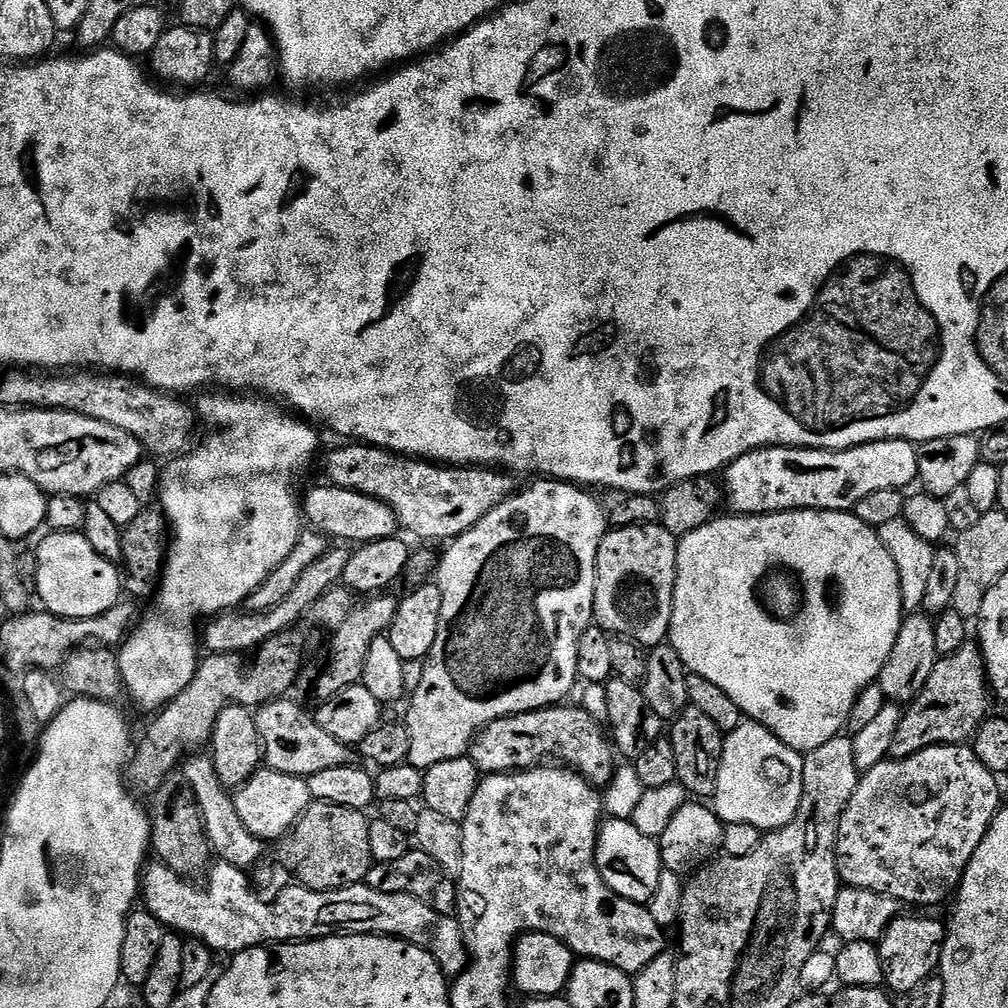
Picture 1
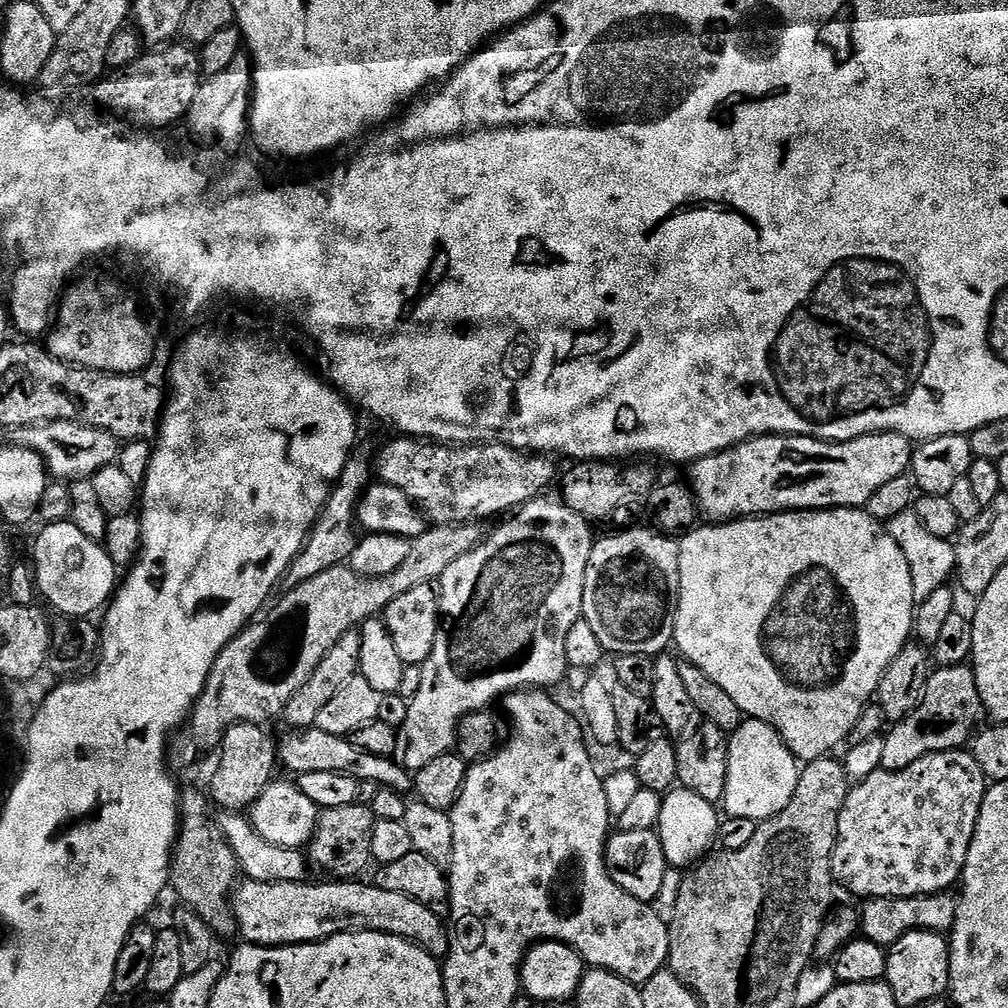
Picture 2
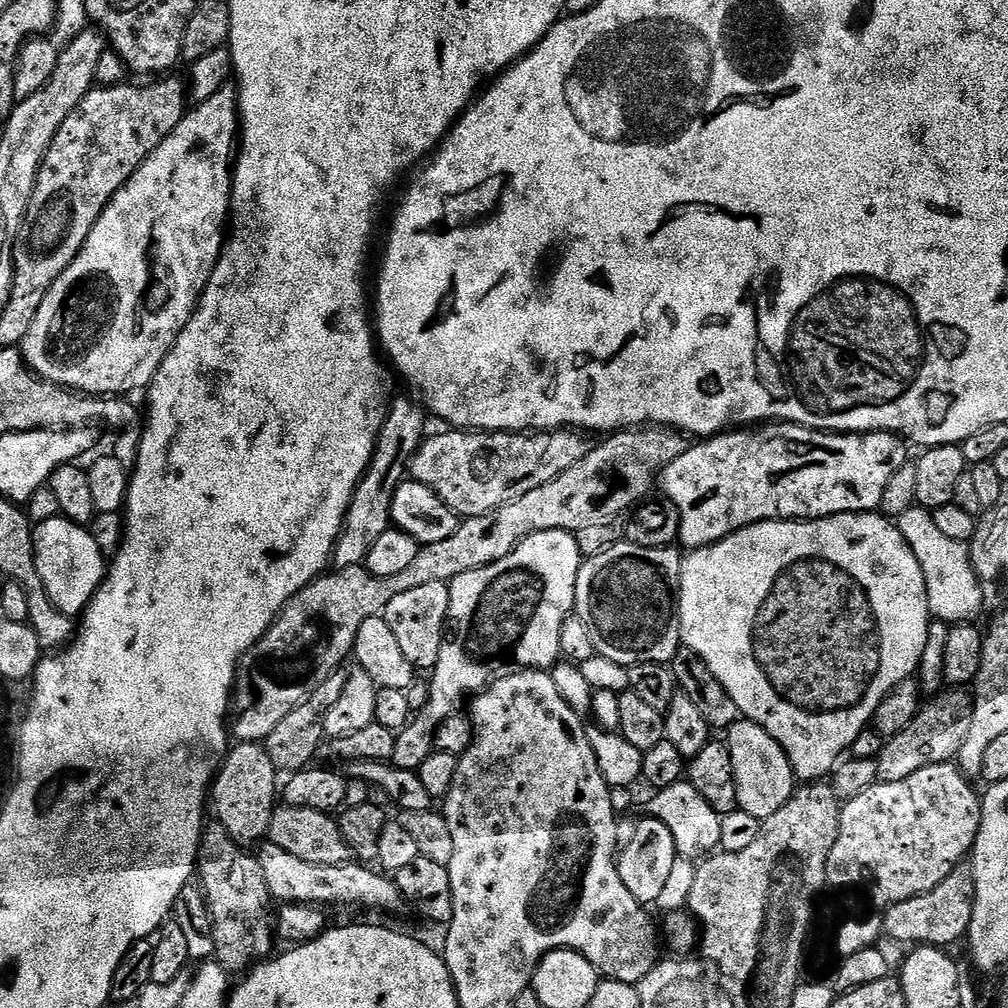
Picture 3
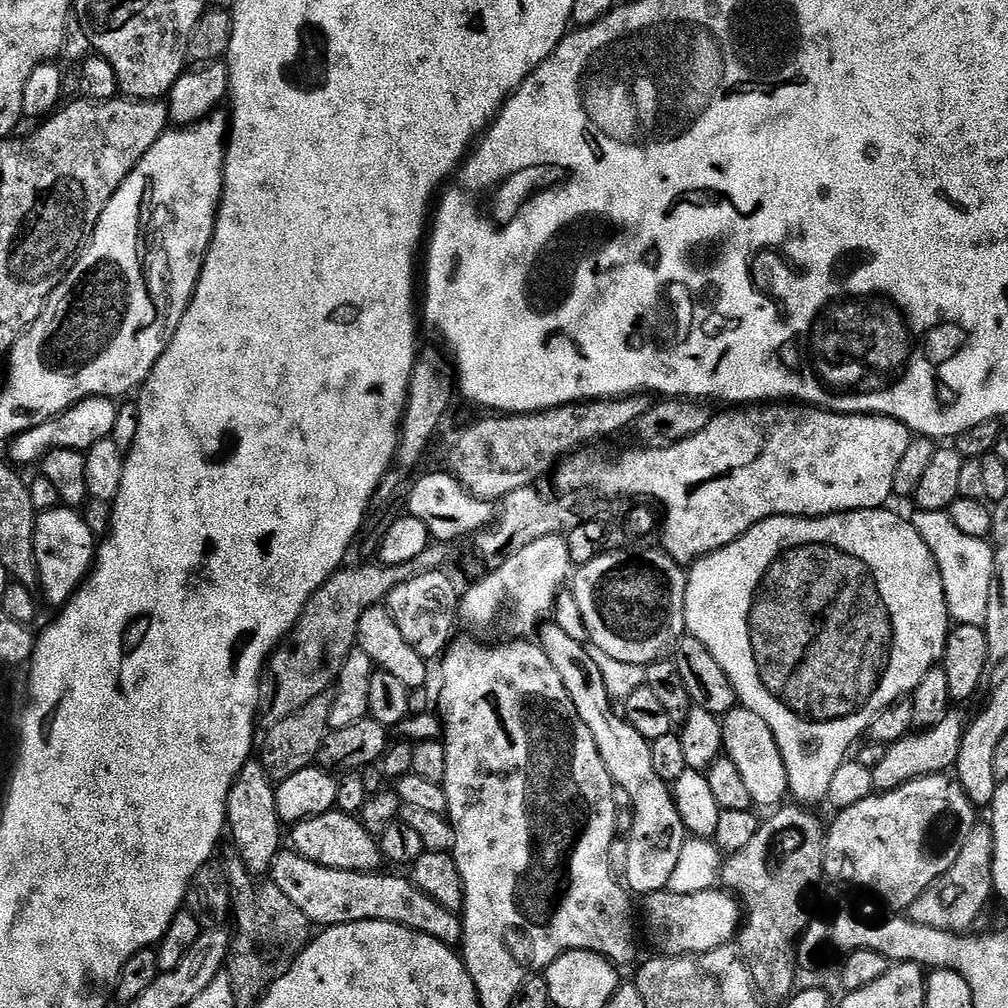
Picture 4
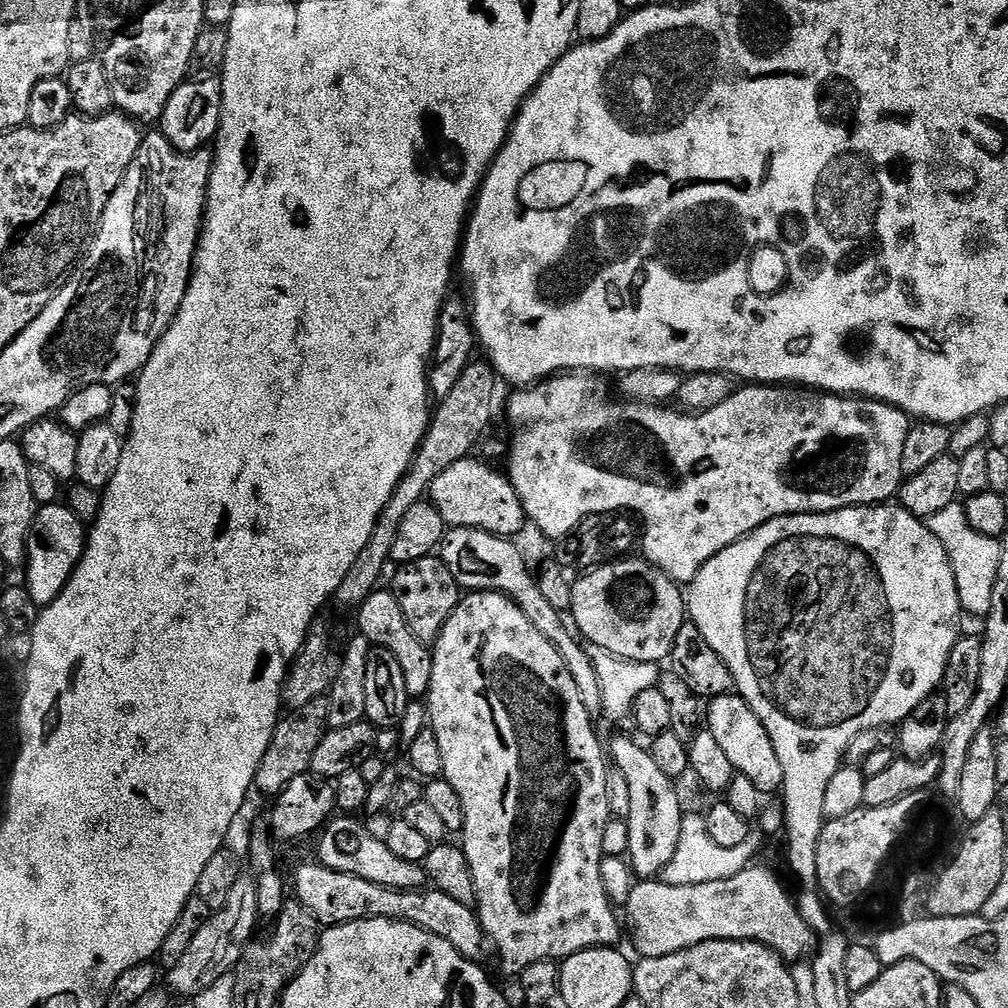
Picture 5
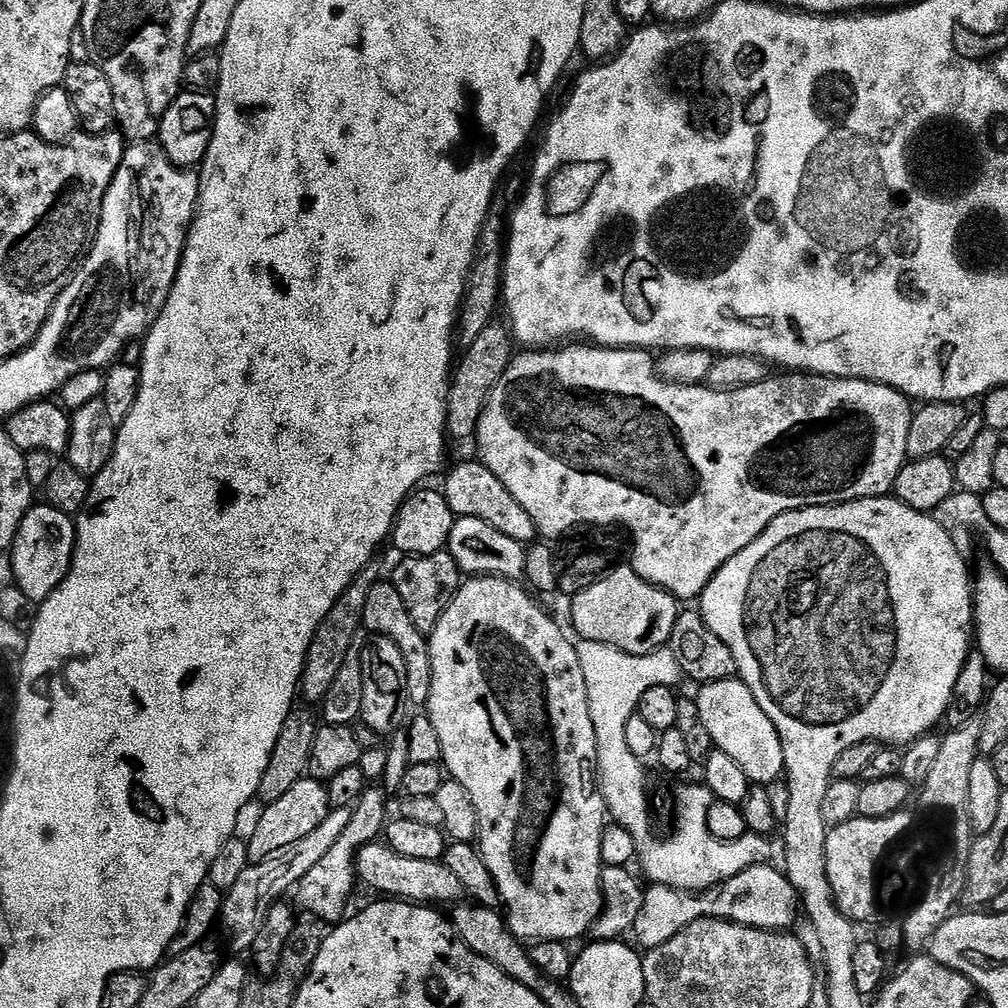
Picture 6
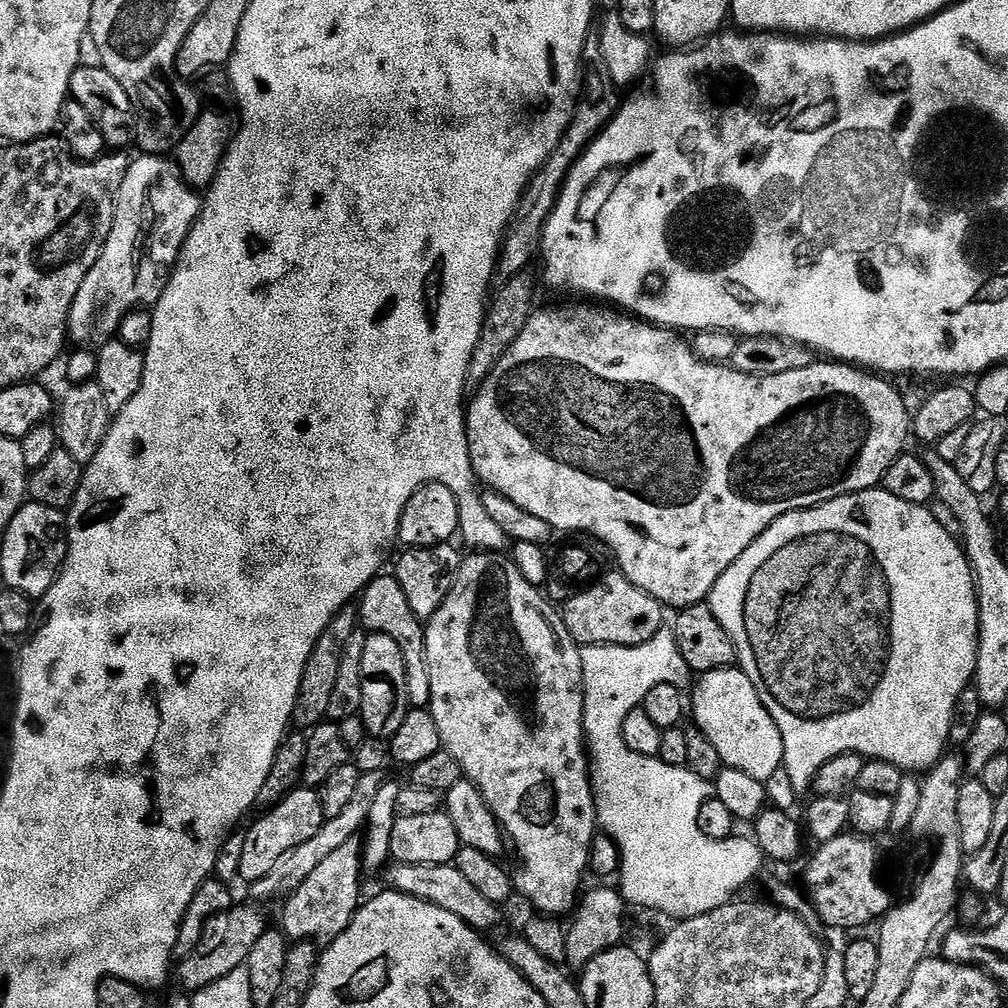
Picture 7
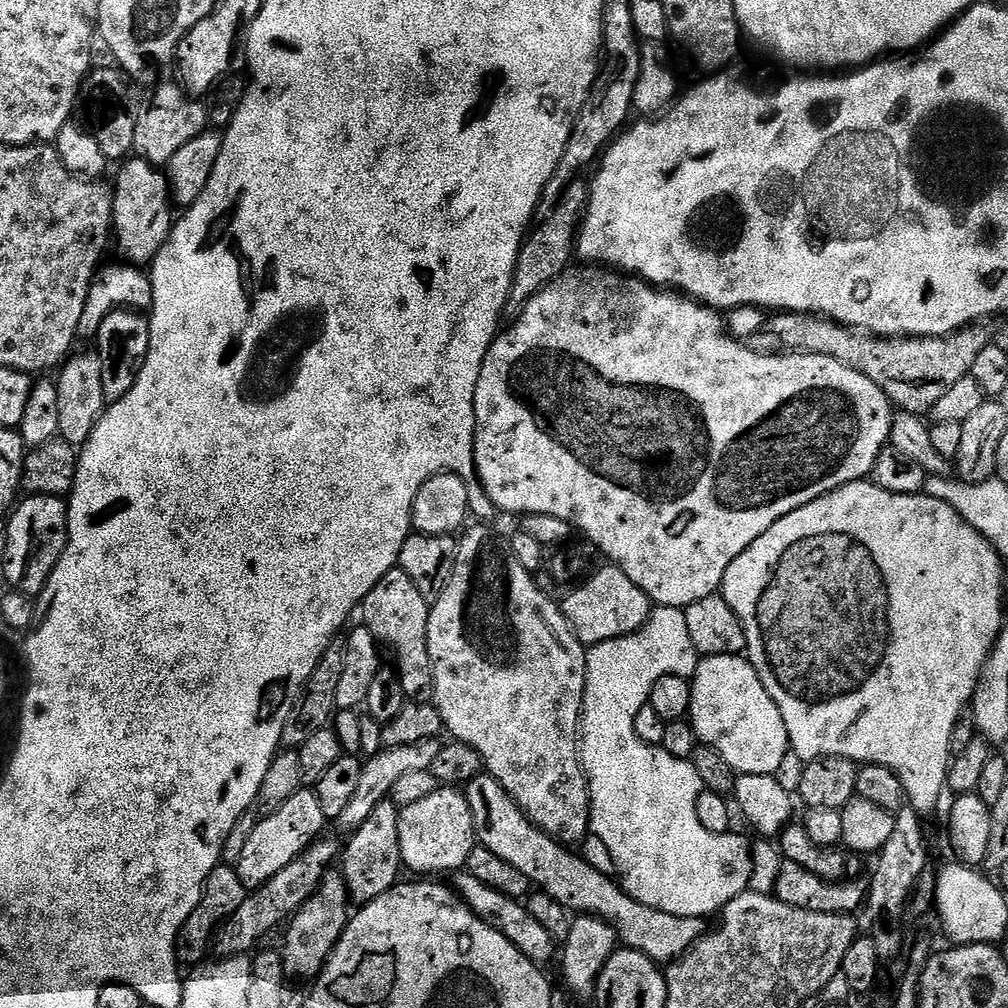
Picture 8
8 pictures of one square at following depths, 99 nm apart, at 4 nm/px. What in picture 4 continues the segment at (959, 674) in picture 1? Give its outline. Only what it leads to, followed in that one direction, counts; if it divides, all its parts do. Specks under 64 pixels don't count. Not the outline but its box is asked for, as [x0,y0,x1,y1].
[872,710,966,792]

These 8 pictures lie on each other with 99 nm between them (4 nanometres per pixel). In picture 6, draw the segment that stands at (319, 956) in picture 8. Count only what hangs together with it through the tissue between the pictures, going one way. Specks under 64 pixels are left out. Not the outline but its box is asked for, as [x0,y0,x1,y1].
[295,786,389,926]

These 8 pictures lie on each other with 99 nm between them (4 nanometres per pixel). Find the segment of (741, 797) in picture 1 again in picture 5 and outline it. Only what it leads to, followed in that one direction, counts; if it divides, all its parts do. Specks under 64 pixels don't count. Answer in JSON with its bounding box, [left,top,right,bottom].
[706,694,784,794]

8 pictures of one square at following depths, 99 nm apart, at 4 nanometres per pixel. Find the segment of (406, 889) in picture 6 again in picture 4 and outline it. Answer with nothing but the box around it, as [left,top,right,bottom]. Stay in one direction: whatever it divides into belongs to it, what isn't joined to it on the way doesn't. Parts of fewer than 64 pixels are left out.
[290,810,381,872]

